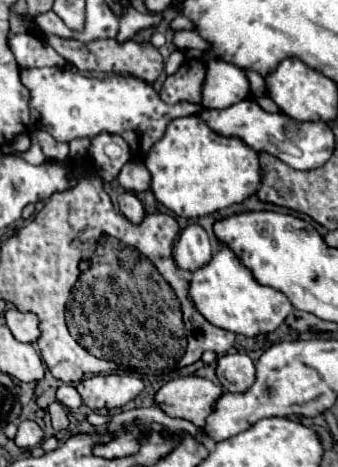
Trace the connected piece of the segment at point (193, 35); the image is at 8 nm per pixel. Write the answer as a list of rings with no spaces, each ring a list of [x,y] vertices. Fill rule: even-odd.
[[[176,31],[172,43],[180,51],[188,51],[188,49],[204,51],[204,49],[208,49],[208,43],[196,31]]]

